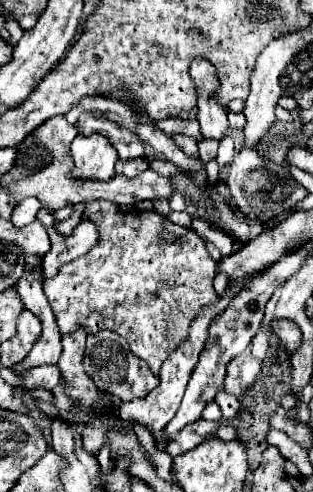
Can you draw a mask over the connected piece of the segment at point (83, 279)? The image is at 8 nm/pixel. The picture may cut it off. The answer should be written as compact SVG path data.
M107 201L85 203L85 217L97 227L99 241L83 257L67 263L63 271L51 283L43 283L43 291L55 313L61 335L75 333L83 327L87 333L97 333L101 329L115 331L125 337L131 353L147 361L149 369L157 375L167 355L187 337L187 325L195 317L199 307L219 299L213 289L215 261L205 249L205 241L193 231L173 225L167 217L155 211L119 211Z

